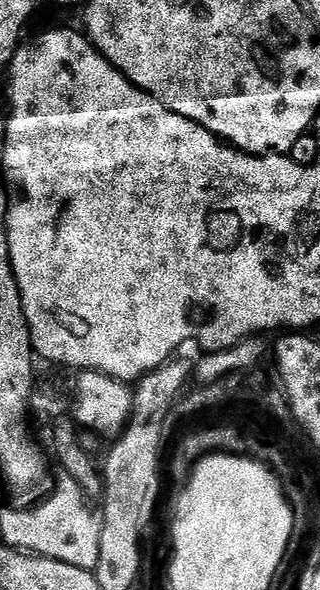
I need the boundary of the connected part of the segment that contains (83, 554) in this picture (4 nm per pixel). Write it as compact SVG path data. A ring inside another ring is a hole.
M59 476L58 490L51 492L41 503L34 505L34 525L42 525L42 552L38 556L74 557L72 567L93 570L100 559L100 535L102 522L99 514L89 509L87 498L76 479ZM54 493L54 494L53 494Z

